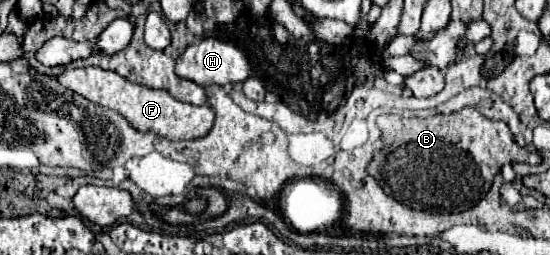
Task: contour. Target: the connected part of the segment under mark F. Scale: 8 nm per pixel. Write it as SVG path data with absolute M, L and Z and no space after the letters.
M82 67L82 69L66 69L56 77L58 83L64 87L76 91L78 95L86 97L88 101L94 101L102 107L108 107L116 113L120 113L136 131L154 131L156 135L162 135L166 139L196 139L204 137L212 123L214 123L214 111L208 105L190 105L174 99L170 93L162 89L144 87L138 83L130 83L128 79L120 77L114 71L106 71L100 67Z

